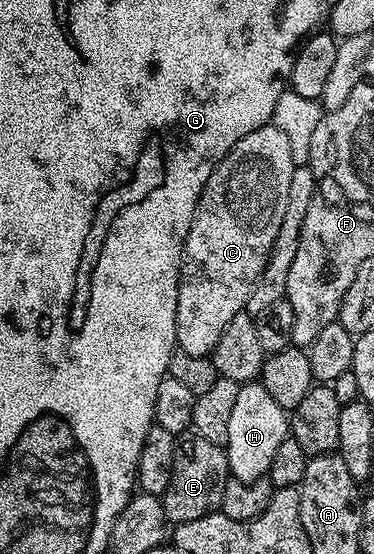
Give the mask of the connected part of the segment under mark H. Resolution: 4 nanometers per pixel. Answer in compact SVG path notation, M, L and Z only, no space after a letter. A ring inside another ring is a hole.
M259 381L243 383L238 392L238 401L234 403L234 413L230 415L230 436L228 437L228 468L231 477L243 482L253 482L265 477L274 460L274 451L282 445L282 440L289 437L290 418L286 411L266 392Z

